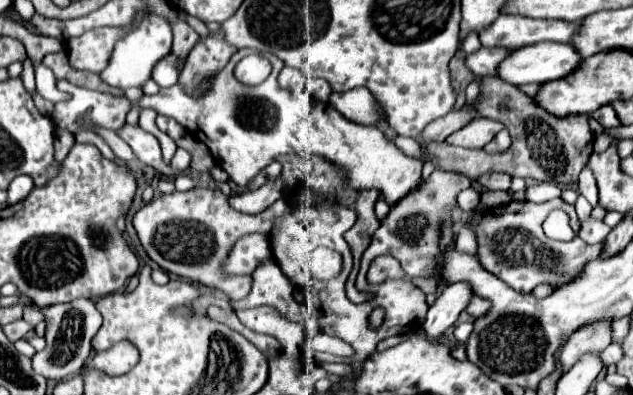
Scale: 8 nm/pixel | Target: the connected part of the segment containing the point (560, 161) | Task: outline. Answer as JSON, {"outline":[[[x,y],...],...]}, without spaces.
{"outline":[[[484,75],[480,81],[478,97],[490,97],[490,119],[512,121],[510,153],[490,155],[486,151],[464,151],[462,147],[452,147],[448,143],[426,145],[426,149],[436,155],[436,167],[444,171],[464,173],[470,179],[476,179],[488,171],[498,171],[498,173],[508,173],[510,177],[552,181],[558,185],[572,185],[578,181],[578,173],[586,167],[588,157],[592,153],[592,141],[594,141],[594,135],[588,125],[588,115],[572,115],[564,119],[552,117],[544,113],[532,101],[532,97],[524,95],[518,87],[508,85],[500,81],[498,77],[488,77],[488,75]]]}

